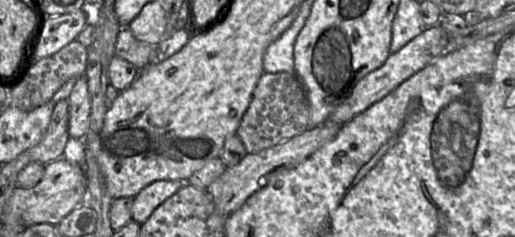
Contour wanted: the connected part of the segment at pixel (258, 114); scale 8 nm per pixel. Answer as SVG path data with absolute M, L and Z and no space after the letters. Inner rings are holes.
M264 72L259 79L248 109L236 134L247 153L257 153L309 129L310 106L306 90L295 72Z

